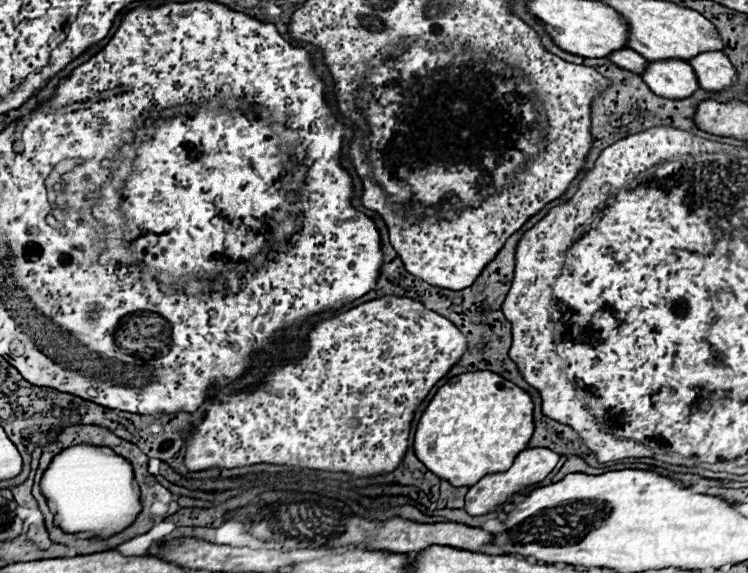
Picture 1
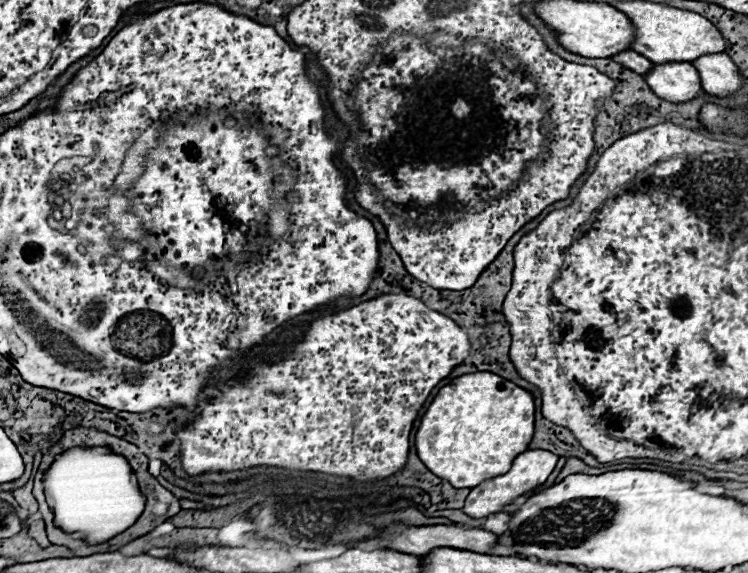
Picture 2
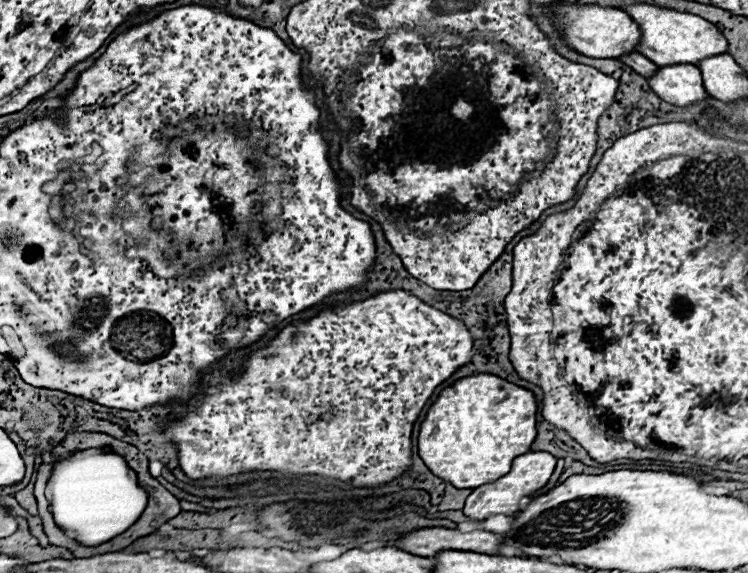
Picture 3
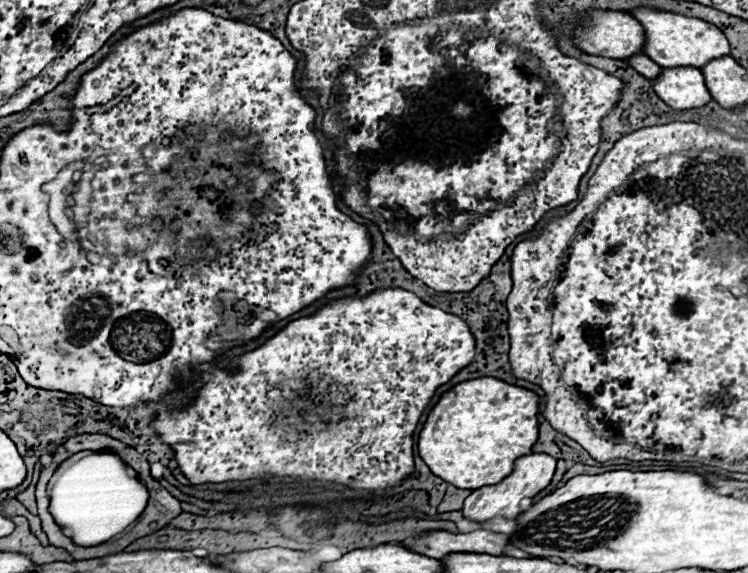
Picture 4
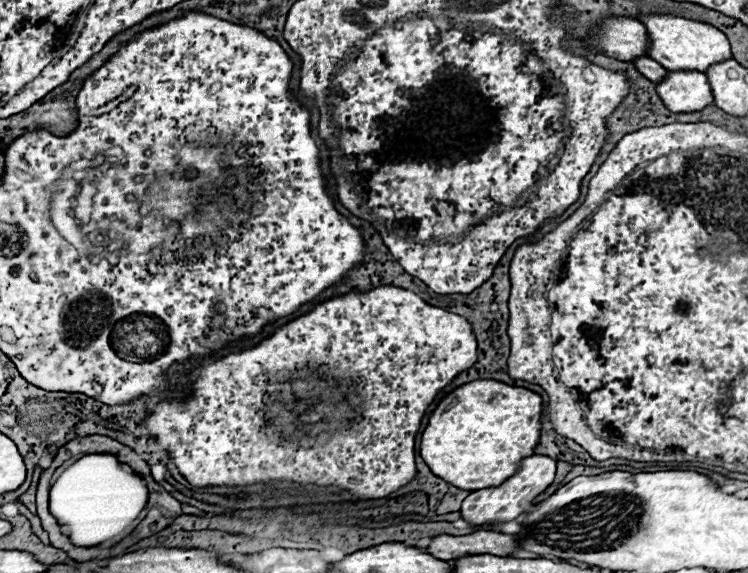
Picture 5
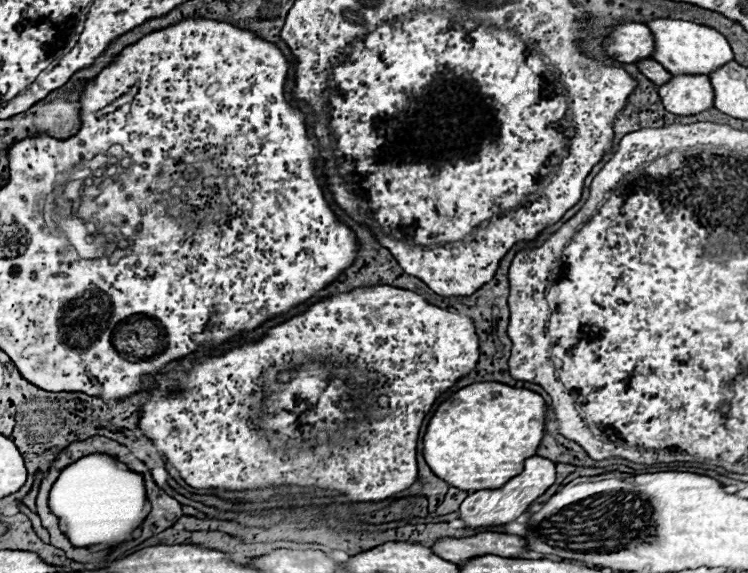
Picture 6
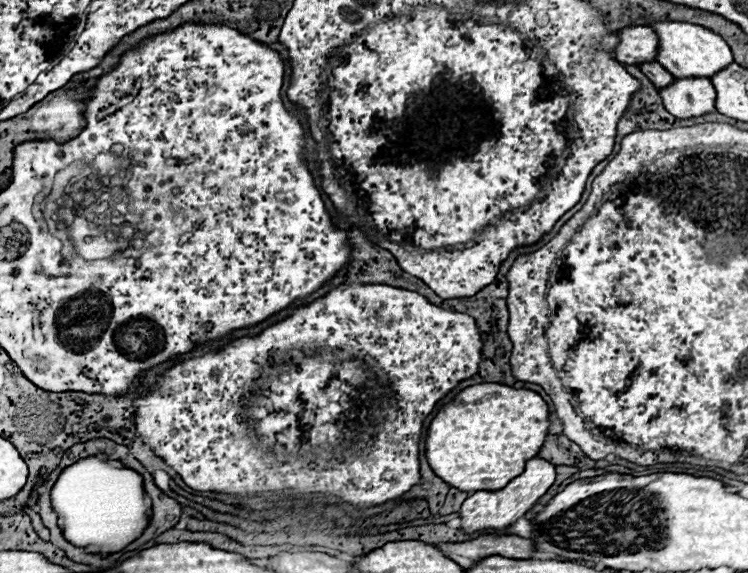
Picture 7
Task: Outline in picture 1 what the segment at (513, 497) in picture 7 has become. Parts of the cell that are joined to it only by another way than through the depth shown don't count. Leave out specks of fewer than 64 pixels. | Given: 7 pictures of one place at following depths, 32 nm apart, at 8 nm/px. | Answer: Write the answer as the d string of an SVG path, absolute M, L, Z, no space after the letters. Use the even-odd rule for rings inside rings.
M526 448L526 450L522 450L514 458L514 464L506 472L488 474L482 480L478 480L474 486L470 486L470 490L466 494L466 506L464 506L464 510L468 514L472 514L472 516L480 516L480 514L486 514L486 512L494 510L496 506L504 504L506 498L510 498L512 494L522 492L522 486L530 486L530 484L542 482L554 470L558 458L560 458L560 454L552 452L550 448Z

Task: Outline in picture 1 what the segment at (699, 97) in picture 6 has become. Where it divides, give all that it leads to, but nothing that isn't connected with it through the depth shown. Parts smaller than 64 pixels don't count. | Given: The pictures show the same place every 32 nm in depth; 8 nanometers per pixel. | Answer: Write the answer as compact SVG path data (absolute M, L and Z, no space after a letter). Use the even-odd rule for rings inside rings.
M654 60L640 74L644 82L662 98L688 98L698 90L694 70L684 60Z

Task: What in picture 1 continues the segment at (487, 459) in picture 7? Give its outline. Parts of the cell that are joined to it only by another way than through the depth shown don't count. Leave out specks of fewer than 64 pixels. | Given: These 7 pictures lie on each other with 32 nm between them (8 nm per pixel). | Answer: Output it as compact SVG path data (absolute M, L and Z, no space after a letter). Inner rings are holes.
M490 370L460 374L456 382L440 386L422 412L416 426L414 452L418 460L438 478L448 480L452 486L472 486L476 480L480 480L480 476L486 476L488 472L504 472L504 468L510 468L516 452L522 452L528 446L534 428L532 410L534 406L530 394L500 374Z

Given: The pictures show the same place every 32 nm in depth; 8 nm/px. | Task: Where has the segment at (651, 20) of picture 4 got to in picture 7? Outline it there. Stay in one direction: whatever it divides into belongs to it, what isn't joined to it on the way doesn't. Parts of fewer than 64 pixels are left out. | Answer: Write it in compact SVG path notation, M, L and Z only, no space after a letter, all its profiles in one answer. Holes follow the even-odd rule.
M654 22L652 30L658 36L658 54L656 62L660 62L672 76L714 76L720 68L732 62L732 52L726 40L698 24L690 22Z

